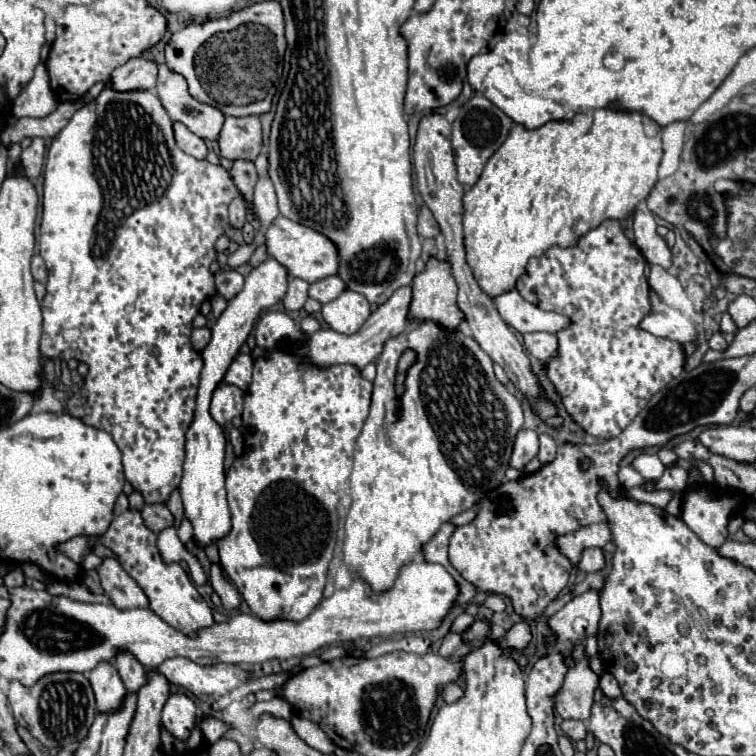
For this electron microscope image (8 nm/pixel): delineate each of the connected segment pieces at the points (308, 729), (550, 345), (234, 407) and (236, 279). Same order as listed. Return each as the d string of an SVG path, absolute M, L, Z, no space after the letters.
M296 714L290 718L290 724L292 724L294 732L296 732L310 748L314 748L314 750L318 750L318 752L324 752L324 754L332 754L332 752L334 752L332 740L328 740L328 736L320 730L318 724L314 724L314 722L310 722L310 720L304 720L304 718L296 716Z
M548 332L524 334L524 348L528 350L528 354L546 362L550 356L556 354L556 336Z
M220 384L220 388L214 392L214 398L212 398L212 404L210 404L210 412L212 412L212 418L224 426L226 422L230 422L232 418L240 416L242 414L242 398L244 398L244 392L236 386L226 386L226 384Z
M220 270L216 274L216 290L226 298L234 298L236 292L240 292L244 286L244 276L236 270Z

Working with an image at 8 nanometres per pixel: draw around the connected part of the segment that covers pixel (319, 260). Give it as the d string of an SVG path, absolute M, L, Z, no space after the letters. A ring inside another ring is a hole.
M278 216L266 230L266 252L288 270L288 276L306 280L310 284L336 274L336 246L326 236L320 236L320 232L304 228L302 224L296 224L284 216Z

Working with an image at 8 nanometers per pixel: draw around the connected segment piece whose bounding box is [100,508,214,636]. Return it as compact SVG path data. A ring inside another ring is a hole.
M128 508L112 520L112 524L104 532L104 536L100 536L100 542L116 554L122 568L144 590L144 594L148 596L148 608L154 614L158 614L164 622L174 626L176 630L192 636L196 630L214 622L212 620L212 610L204 602L204 598L198 594L196 586L190 582L184 568L180 564L166 564L162 560L160 552L158 552L158 546L156 546L156 538L158 538L156 532L152 532L144 524L142 514L138 510Z

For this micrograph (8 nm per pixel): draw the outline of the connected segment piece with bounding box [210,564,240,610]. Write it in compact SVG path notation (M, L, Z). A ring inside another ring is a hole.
M212 564L210 568L210 584L214 588L214 592L220 596L224 610L234 610L240 606L240 594L238 590L222 576L220 564Z

